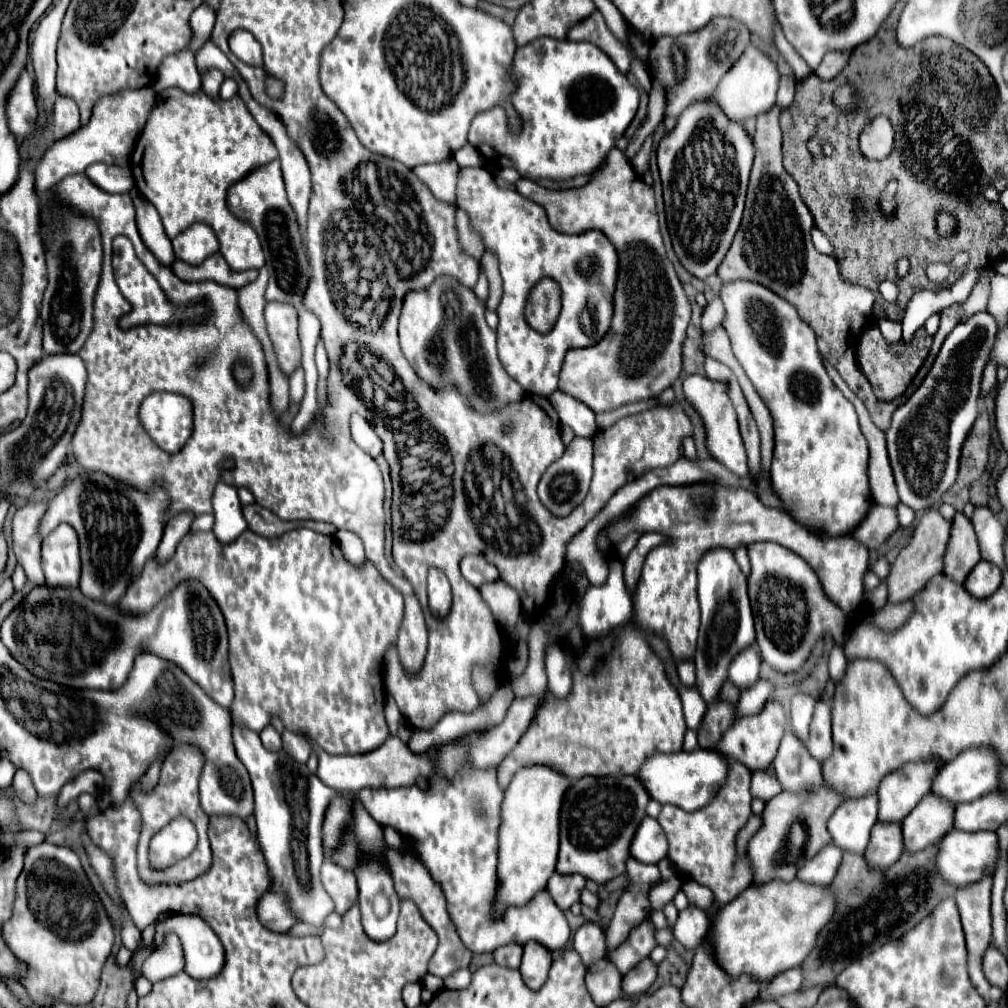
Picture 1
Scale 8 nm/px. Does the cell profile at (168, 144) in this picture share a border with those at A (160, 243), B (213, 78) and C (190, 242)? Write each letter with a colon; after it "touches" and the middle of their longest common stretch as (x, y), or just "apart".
A: touches (155, 209)
B: touches (209, 95)
C: touches (202, 224)

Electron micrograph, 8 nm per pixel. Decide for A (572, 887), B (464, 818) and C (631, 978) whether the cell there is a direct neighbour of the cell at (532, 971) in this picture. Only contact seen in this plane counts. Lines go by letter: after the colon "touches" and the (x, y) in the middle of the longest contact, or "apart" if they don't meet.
A: apart
B: touches (540, 944)
C: apart

